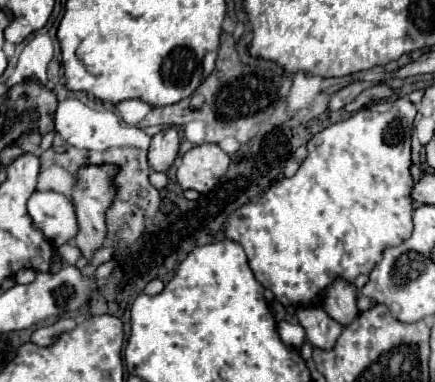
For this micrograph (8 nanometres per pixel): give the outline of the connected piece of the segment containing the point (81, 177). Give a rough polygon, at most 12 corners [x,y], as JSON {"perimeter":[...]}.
{"perimeter":[[80,166],[72,188],[82,256],[106,238],[118,166]]}

